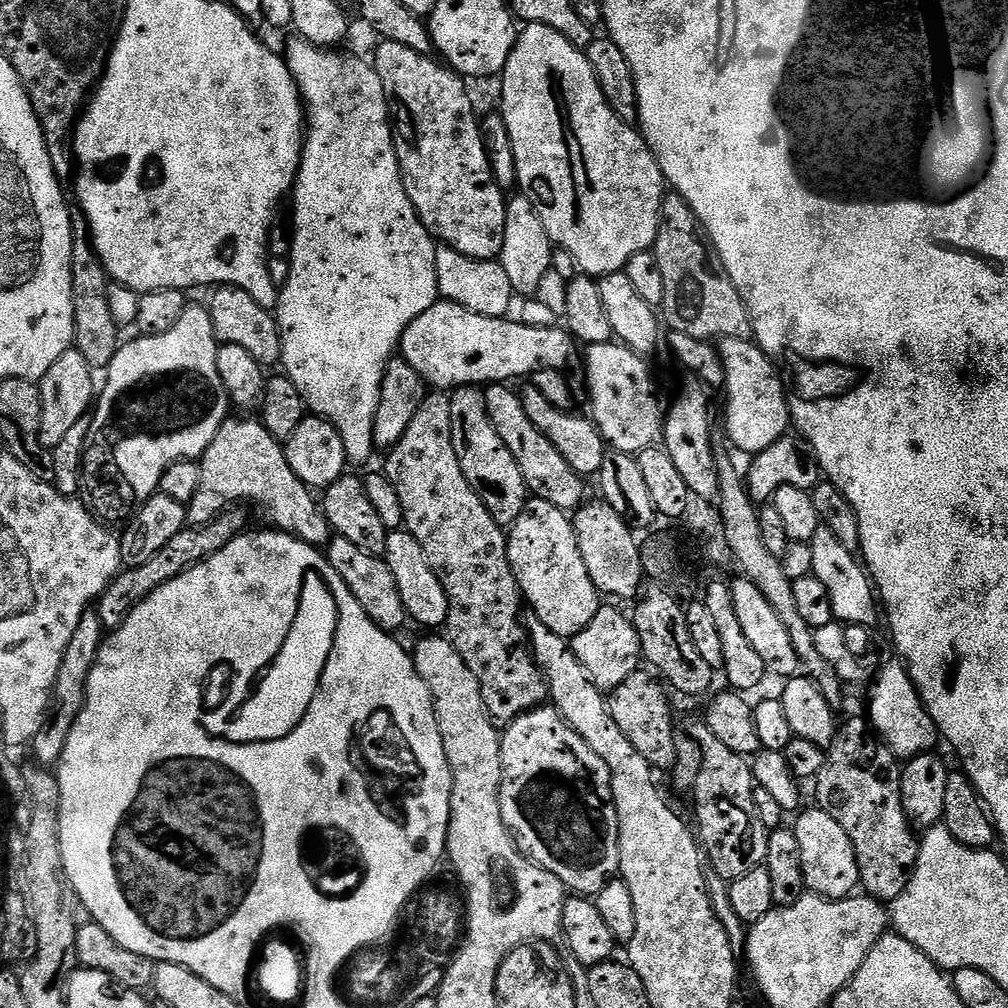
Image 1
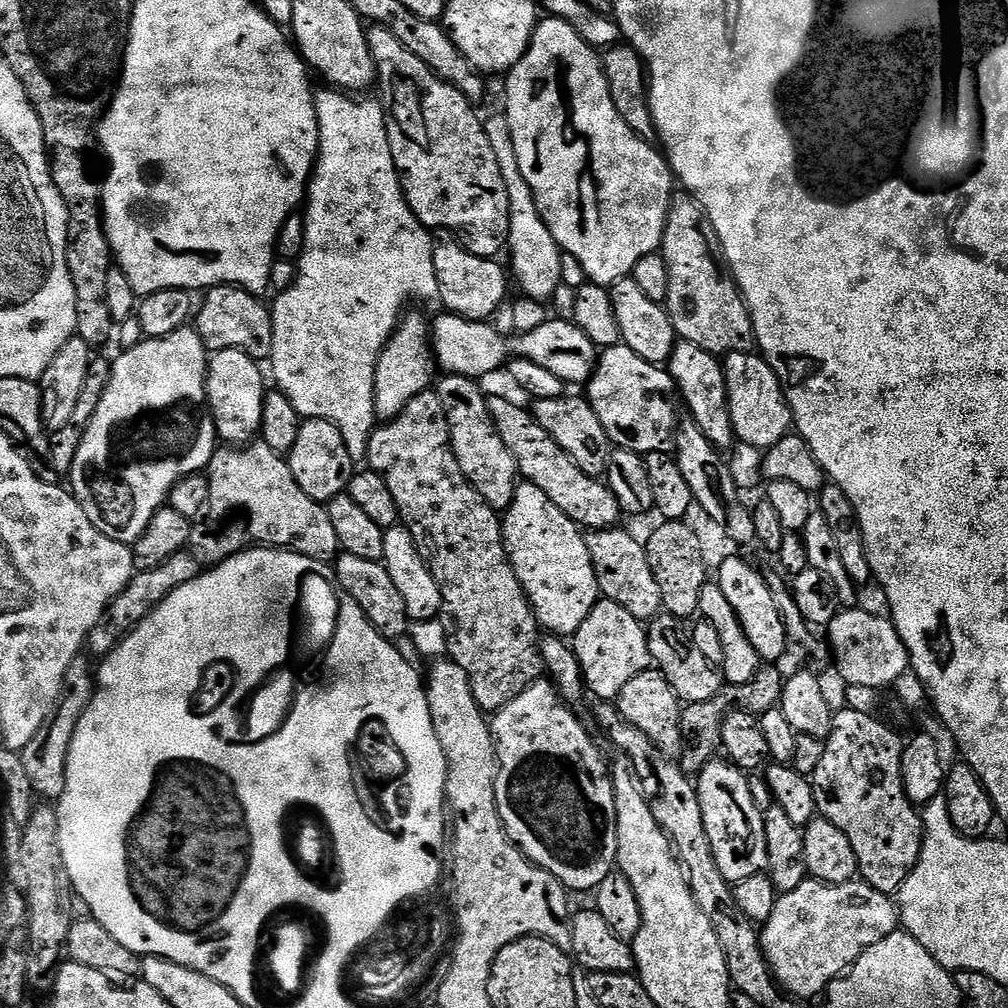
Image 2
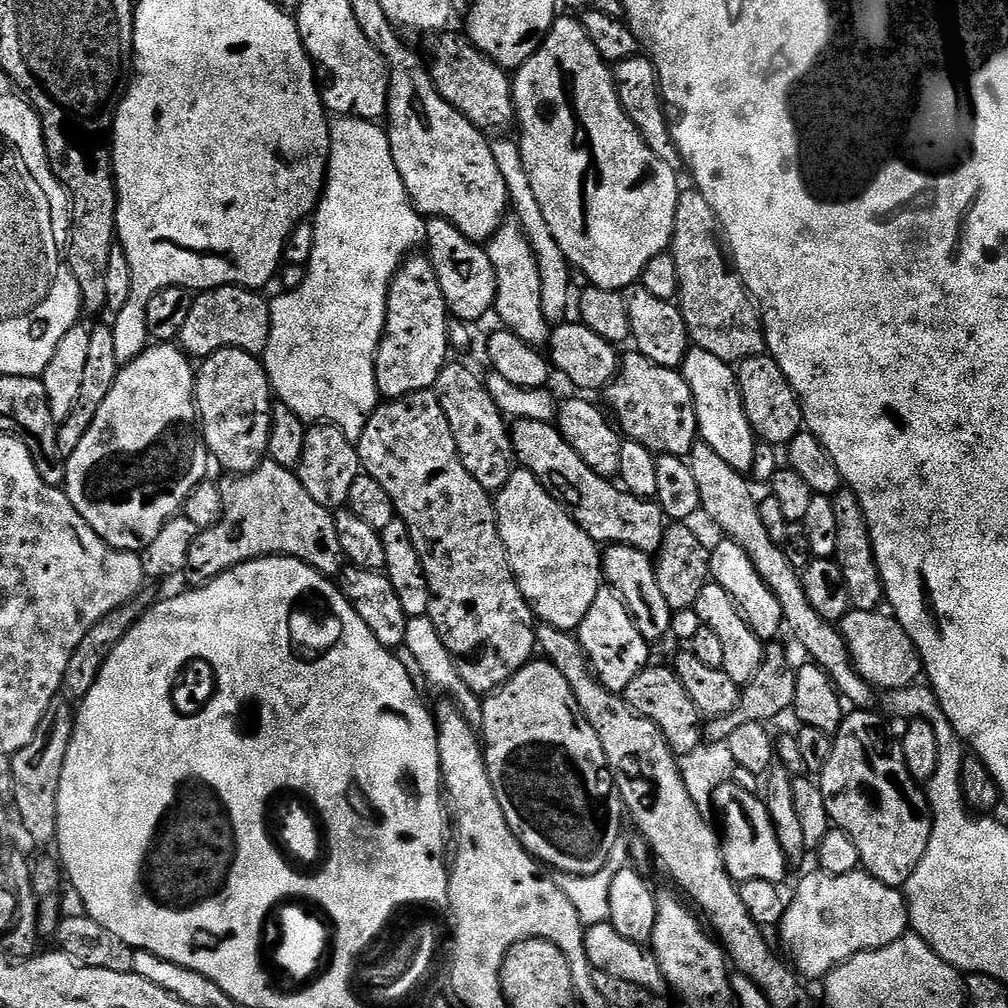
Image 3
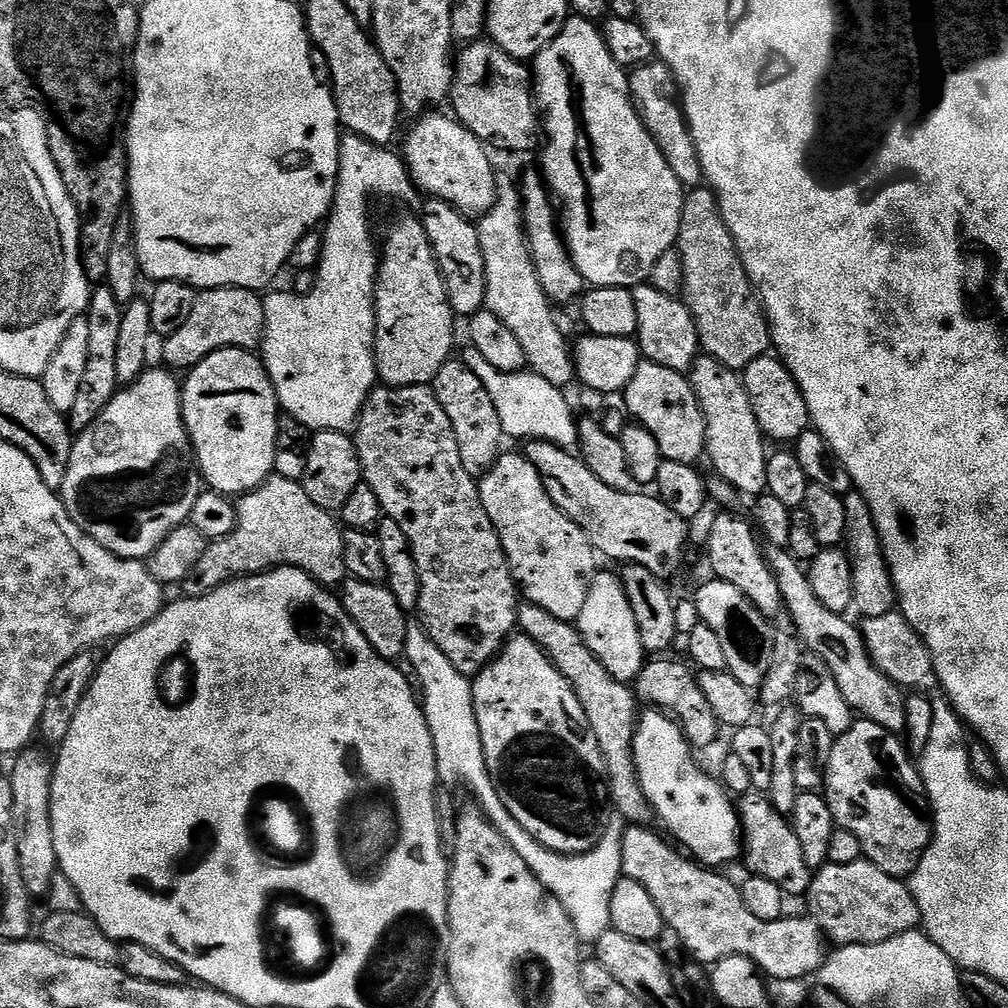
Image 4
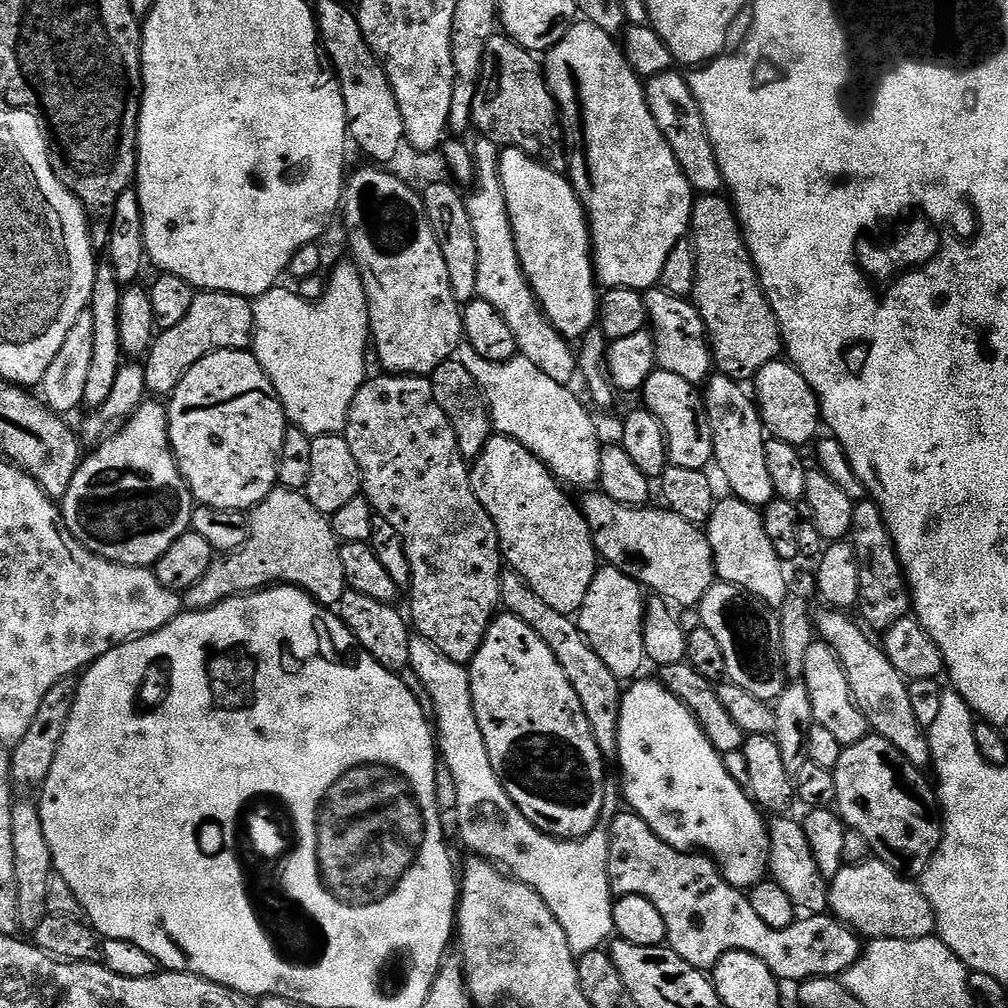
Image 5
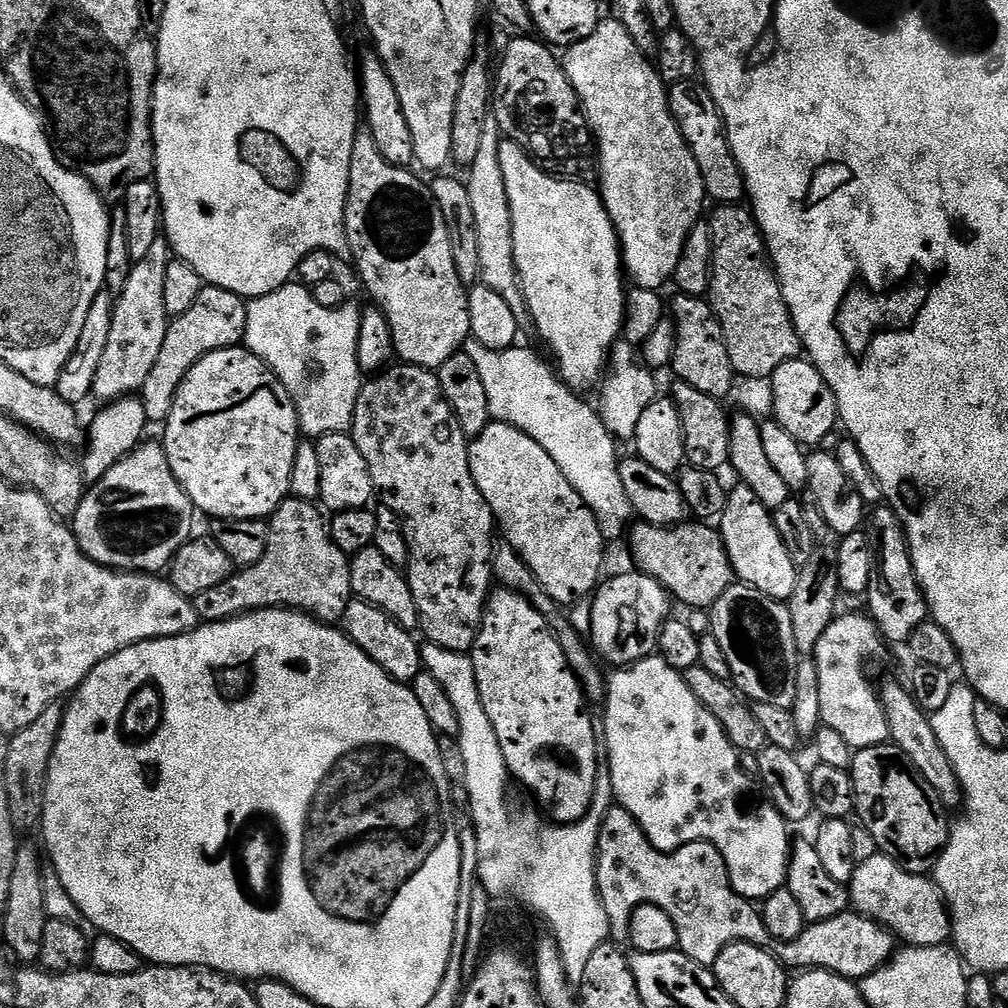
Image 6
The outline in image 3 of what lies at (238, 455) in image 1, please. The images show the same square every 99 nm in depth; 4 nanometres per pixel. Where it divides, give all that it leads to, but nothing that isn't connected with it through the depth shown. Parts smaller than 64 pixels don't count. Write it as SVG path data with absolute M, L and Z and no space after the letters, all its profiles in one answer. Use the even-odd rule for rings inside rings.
M265 459L252 472L232 474L224 479L228 480L219 481L224 516L213 528L197 531L186 569L189 585L208 584L234 566L260 556L295 556L329 578L345 567L335 515L306 494L306 486L302 486L293 469Z

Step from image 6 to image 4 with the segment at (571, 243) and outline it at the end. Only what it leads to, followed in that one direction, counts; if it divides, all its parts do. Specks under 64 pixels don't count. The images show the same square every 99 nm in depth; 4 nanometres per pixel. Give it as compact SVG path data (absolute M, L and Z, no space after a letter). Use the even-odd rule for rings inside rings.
M539 171L528 172L524 176L524 182L519 185L519 190L523 200L524 231L527 232L528 246L544 293L557 305L564 304L567 300L575 301L585 291L586 285L580 277L580 271L574 266L572 257L568 254L568 245L558 223L558 208L550 195L547 183L542 179Z

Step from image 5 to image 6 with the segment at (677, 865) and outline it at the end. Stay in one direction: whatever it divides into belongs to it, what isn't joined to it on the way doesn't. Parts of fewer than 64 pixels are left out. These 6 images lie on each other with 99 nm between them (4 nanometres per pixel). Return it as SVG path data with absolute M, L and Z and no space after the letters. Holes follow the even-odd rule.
M613 806L601 820L600 832L597 834L596 880L613 937L625 935L628 917L633 909L640 904L653 904L670 914L670 922L674 922L674 930L678 930L679 951L699 964L715 965L718 954L728 944L743 942L764 946L769 943L770 937L761 909L732 889L728 867L716 847L708 840L691 840L689 844L681 844L673 852L660 852L646 838L638 822L625 808ZM849 910L832 918L811 921L802 934L793 940L783 941L779 948L778 959L789 969L824 968L850 981L859 982L892 959L898 948L898 940L890 928L863 916L861 912Z

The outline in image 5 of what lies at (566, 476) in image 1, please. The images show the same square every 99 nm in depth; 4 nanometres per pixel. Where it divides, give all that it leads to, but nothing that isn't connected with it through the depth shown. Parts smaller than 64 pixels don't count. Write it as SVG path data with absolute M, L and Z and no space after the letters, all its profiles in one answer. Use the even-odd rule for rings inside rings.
M602 490L592 491L596 492L582 500L582 511L592 528L597 553L603 559L605 556L609 565L634 574L641 585L649 589L652 587L655 595L664 597L673 605L699 605L702 597L718 580L716 558L707 531L667 507L623 504L614 502L614 498Z

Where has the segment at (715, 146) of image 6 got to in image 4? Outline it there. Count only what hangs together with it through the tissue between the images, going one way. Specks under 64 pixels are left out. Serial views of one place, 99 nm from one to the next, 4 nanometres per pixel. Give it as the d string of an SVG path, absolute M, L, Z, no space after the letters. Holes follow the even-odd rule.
M656 58L641 68L631 69L628 89L632 92L632 99L639 111L640 119L648 128L648 133L655 138L656 145L662 150L666 162L670 162L670 170L678 174L685 189L701 187L705 183L704 166L700 161L692 131L688 128L688 119L684 117L680 88L676 85L670 66Z

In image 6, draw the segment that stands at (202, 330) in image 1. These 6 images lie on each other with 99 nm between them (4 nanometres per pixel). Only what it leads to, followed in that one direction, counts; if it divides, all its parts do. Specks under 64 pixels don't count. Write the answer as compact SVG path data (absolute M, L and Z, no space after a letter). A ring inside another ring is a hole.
M141 442L117 464L110 466L97 484L85 491L71 517L70 527L89 560L103 564L105 568L156 574L167 569L172 556L184 543L184 527L188 524L188 515L193 512L192 503L170 470L163 447L156 442Z

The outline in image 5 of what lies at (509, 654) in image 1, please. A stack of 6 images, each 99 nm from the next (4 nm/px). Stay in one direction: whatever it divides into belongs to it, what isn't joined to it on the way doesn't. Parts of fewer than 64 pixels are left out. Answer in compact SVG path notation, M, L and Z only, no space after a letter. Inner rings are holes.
M403 374L379 375L365 379L364 385L358 390L358 394L354 394L354 402L350 406L350 414L348 415L348 425L344 427L342 435L348 441L350 450L354 450L354 458L360 464L363 495L367 496L372 503L375 515L381 520L388 520L390 526L394 526L394 530L398 530L400 544L403 545L403 548L405 547L404 552L408 555L408 564L412 567L412 616L410 612L410 620L415 631L428 639L446 658L467 666L471 664L474 654L478 654L478 650L488 633L488 627L496 619L498 609L501 607L498 577L502 572L502 549L498 530L494 526L490 514L486 514L482 502L478 502L478 498L474 494L469 461L465 460L458 450L458 438L454 434L454 426L445 414L444 408L438 406L438 402L434 398L431 379L426 376L406 376Z

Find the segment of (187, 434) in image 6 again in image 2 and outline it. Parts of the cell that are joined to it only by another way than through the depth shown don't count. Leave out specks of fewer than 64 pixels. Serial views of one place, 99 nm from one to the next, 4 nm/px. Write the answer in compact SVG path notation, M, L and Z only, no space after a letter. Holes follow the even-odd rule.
M231 348L215 353L208 361L208 398L207 407L212 410L212 417L216 423L217 437L228 446L247 446L260 435L262 426L262 406L266 395L264 376L260 373L261 365L250 359L245 352Z

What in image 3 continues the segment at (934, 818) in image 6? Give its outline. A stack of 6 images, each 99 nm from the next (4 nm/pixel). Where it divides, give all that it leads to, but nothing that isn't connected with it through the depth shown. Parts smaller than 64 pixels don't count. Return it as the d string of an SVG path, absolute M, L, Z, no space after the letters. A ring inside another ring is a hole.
M852 710L845 715L840 728L834 733L835 739L833 739L832 749L830 750L830 762L826 762L826 766L818 773L818 785L822 792L822 797L825 799L826 810L829 812L831 823L843 830L852 839L854 846L858 846L858 854L860 855L863 871L867 872L869 876L878 878L878 882L882 882L886 886L903 889L907 885L909 878L914 874L914 870L918 870L918 862L922 862L922 854L926 854L926 846L930 842L930 834L932 833L932 809L928 806L928 797L925 789L917 781L913 780L908 772L899 739L895 735L892 737L884 729L883 722L874 713L875 711L872 710Z

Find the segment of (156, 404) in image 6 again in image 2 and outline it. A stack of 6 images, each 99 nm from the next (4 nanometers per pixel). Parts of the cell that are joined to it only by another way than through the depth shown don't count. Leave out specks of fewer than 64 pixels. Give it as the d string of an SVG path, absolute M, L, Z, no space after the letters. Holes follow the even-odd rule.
M219 284L217 288L207 289L203 293L204 301L199 301L198 311L194 316L196 333L202 338L209 353L222 350L238 350L252 360L264 362L272 355L274 346L274 326L272 325L272 309L255 292L247 292L245 288L236 288L233 284Z

